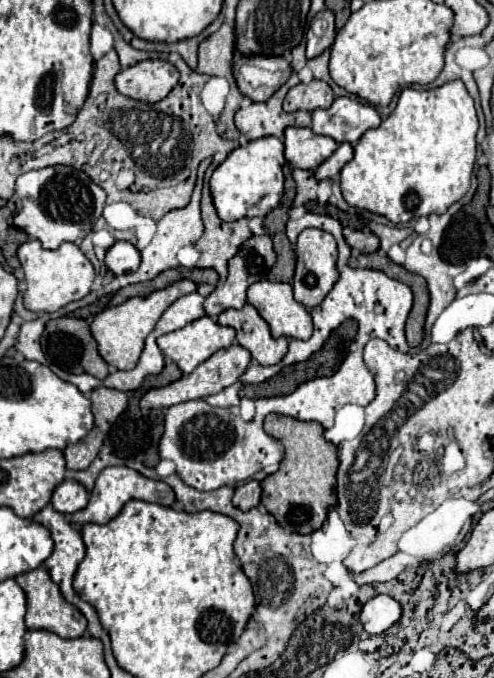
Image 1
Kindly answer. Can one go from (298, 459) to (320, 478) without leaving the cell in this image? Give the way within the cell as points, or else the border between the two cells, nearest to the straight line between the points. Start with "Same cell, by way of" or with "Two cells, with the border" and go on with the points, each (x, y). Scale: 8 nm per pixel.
Same cell, by way of (313, 463)

